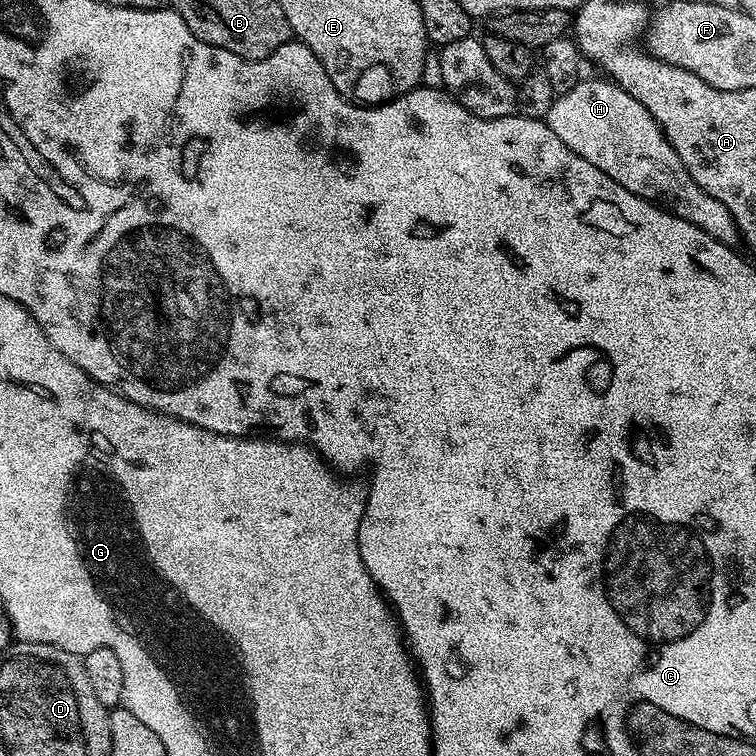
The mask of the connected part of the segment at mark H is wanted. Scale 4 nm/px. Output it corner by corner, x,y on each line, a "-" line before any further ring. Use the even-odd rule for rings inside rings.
582,78
574,90
557,95
552,104
550,123
554,134
578,154
586,158
590,166
598,166
606,178
614,178
618,186
626,186
630,194
638,194
643,200
649,200
678,218
698,226
710,238
732,246
737,243
736,223
726,206
710,198
700,189
698,182
690,178
682,158
670,146
664,137
664,131
658,122
630,94
626,94
607,78
588,80

